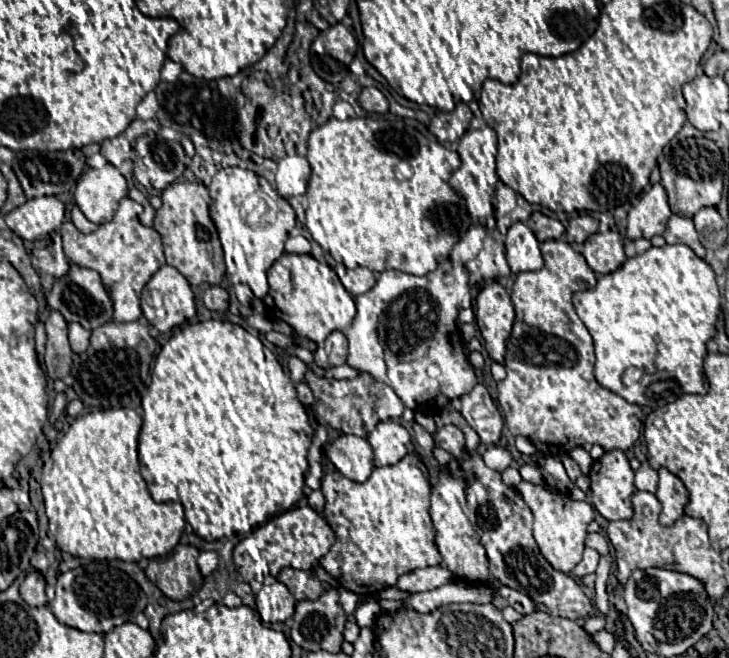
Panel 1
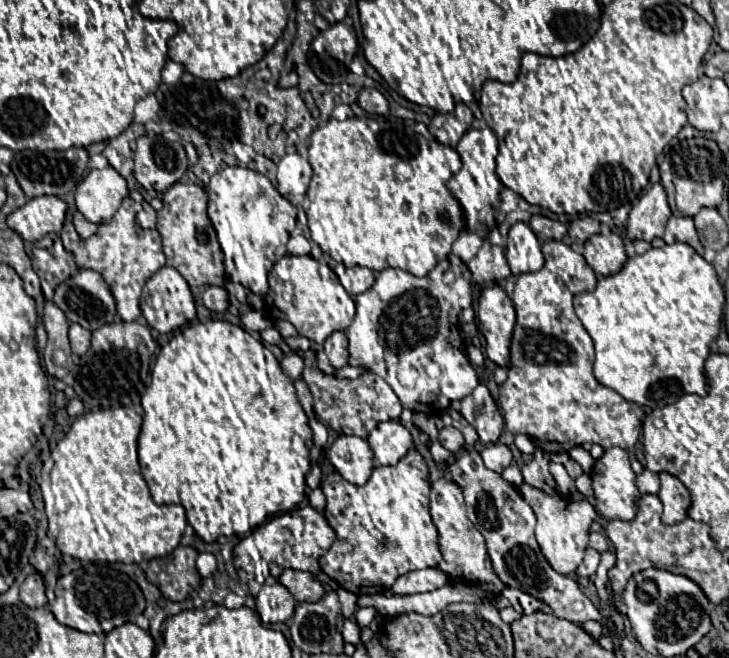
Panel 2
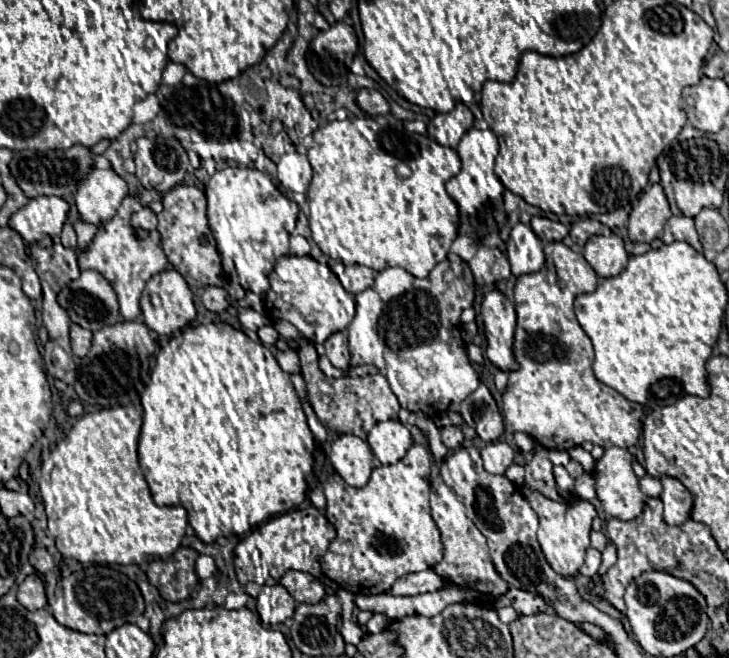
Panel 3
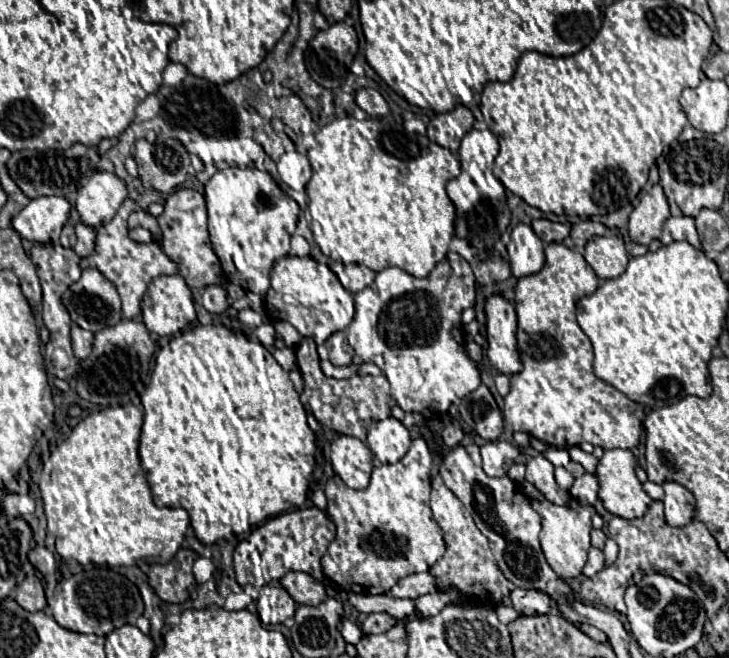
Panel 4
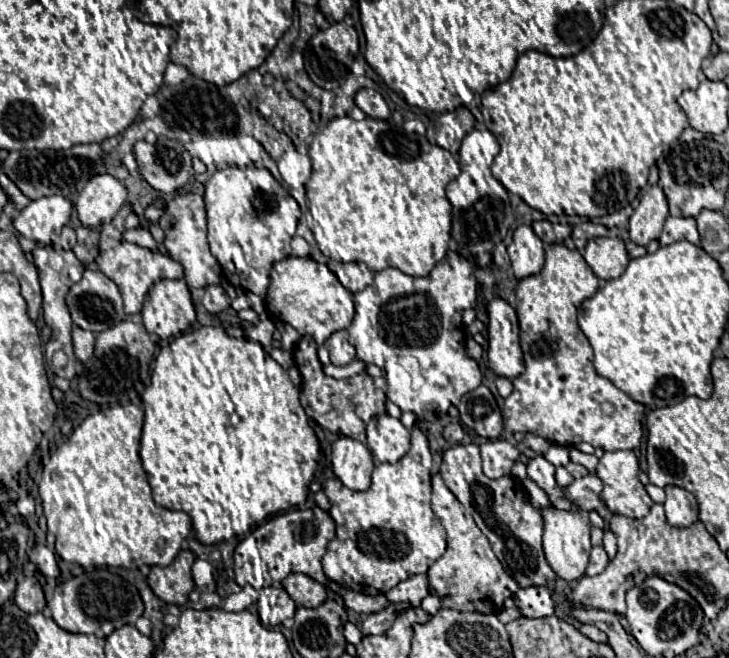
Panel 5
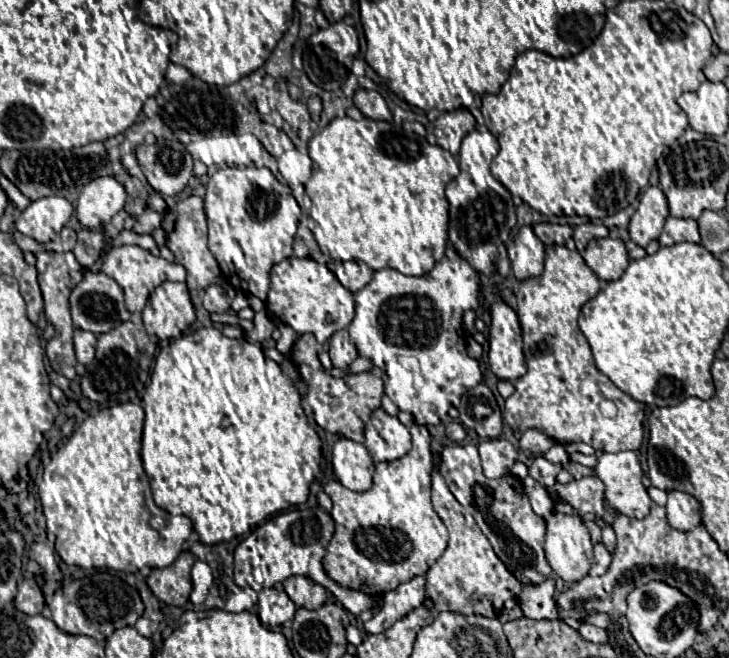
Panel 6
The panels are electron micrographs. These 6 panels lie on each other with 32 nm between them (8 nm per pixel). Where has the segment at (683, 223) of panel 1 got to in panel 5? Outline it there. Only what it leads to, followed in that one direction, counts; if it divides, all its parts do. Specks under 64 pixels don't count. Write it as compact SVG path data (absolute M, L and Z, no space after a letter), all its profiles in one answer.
M668 218L664 230L674 238L674 240L688 240L694 246L700 246L700 236L696 230L696 220L694 218Z

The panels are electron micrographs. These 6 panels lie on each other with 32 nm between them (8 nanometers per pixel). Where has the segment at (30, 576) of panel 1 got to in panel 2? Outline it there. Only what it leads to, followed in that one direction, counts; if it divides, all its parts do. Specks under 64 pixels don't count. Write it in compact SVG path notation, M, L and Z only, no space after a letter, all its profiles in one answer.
M32 572L26 576L26 580L20 584L20 600L30 608L46 606L46 594L44 594L44 580L38 572Z

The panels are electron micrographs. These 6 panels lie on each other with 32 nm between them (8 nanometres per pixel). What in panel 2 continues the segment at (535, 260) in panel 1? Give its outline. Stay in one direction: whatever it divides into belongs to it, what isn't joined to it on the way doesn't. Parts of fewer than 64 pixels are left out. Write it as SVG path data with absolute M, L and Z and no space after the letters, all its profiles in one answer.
M516 222L506 238L506 260L514 276L536 272L544 266L544 256L536 234L524 222Z

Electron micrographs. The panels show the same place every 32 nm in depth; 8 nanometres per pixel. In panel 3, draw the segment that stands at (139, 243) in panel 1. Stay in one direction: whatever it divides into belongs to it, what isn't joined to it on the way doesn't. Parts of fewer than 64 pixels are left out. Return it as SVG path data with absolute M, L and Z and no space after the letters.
M126 196L126 198L122 200L122 206L118 208L116 216L114 216L110 222L106 222L106 224L102 224L102 226L98 228L96 236L94 236L92 242L86 246L86 250L80 250L80 248L76 246L76 232L70 222L64 224L61 232L61 243L64 244L66 248L72 248L72 250L78 254L78 266L80 266L82 270L92 268L92 270L100 272L100 274L112 284L112 288L114 288L114 292L116 292L116 296L118 296L120 314L122 314L124 320L136 320L136 318L140 316L140 304L138 304L138 302L140 302L140 294L142 294L146 282L148 282L154 274L172 268L172 266L168 264L164 252L162 252L160 238L156 238L156 236L158 236L156 232L152 234L154 238L144 238L144 240L142 240L142 238L136 236L136 232L134 232L130 220L132 220L132 214L134 214L138 208L140 208L140 204L136 202L136 198Z

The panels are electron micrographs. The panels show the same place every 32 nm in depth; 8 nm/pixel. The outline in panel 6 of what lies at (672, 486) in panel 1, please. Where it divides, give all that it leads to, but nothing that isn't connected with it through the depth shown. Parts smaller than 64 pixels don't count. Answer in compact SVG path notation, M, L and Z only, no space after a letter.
M668 490L668 524L676 530L694 530L702 522L702 510L694 496L680 490Z

